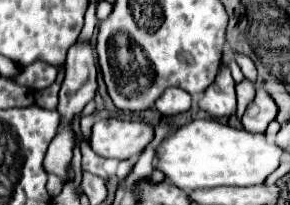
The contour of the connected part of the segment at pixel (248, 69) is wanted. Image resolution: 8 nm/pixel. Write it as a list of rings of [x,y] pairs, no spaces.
[[[237,55],[237,65],[241,67],[241,71],[243,71],[243,75],[245,75],[247,79],[251,79],[251,81],[257,79],[257,69],[255,69],[255,65],[253,65],[253,61],[251,61],[249,57]]]

